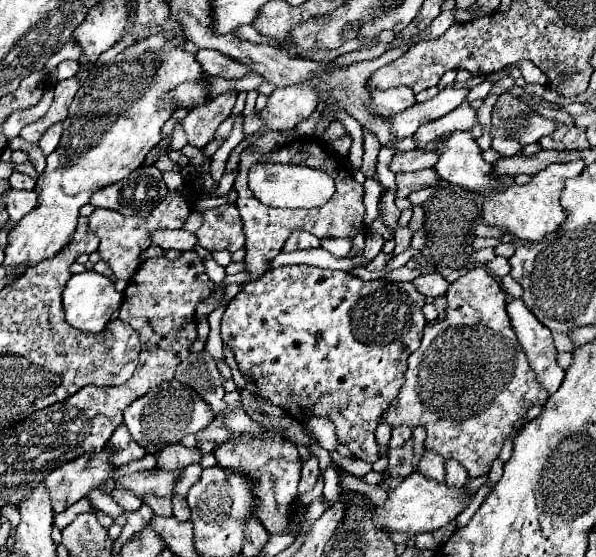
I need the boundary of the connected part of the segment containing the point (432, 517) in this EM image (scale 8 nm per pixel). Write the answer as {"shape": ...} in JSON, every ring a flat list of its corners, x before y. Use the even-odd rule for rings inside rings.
{"shape":[[412,472,408,478,404,478,390,494,384,506,378,506,374,512,374,526,380,530,390,532,434,532,446,524,450,524,462,510,466,510,472,502,474,494,470,494,464,486,448,486,446,482,432,482,430,478,424,478,420,472]]}

